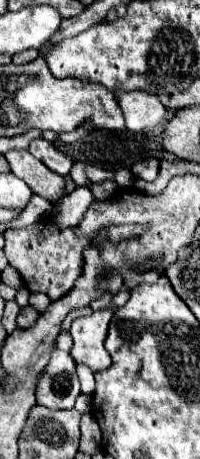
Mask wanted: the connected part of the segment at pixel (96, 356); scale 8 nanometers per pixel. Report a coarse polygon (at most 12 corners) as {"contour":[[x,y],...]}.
{"contour":[[114,308],[72,322],[72,358],[94,372],[110,368],[104,348]]}

